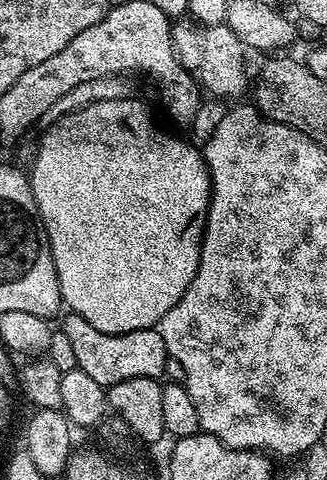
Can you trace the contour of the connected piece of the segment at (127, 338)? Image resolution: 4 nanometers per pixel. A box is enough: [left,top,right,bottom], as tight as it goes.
[60,312,168,388]

